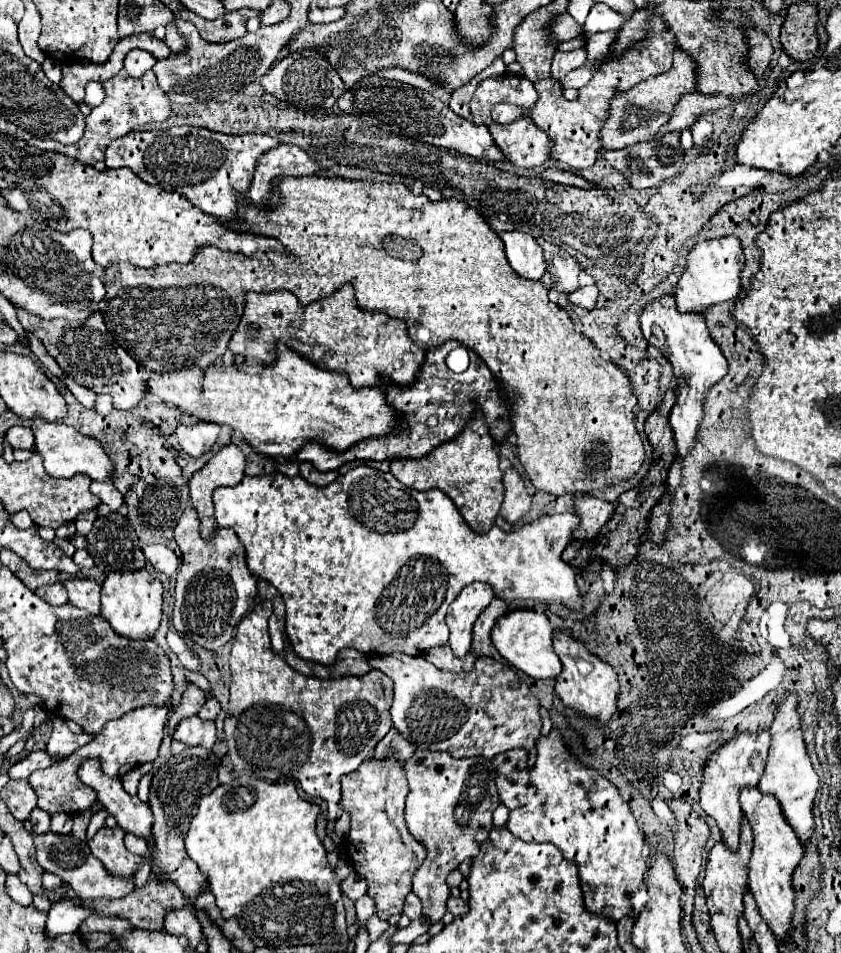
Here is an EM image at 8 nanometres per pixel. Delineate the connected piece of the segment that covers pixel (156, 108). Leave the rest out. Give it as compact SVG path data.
M121 70L115 78L103 82L103 88L105 88L105 100L99 106L95 106L91 110L91 114L87 116L85 134L77 144L59 146L53 140L39 140L39 138L32 139L33 144L41 150L53 150L53 152L59 152L63 156L77 158L79 162L83 162L87 166L95 166L97 162L105 160L105 150L113 140L133 132L137 126L143 126L149 122L165 122L171 116L171 100L159 88L157 78L151 70L147 74L143 74L141 78L131 78L125 70Z

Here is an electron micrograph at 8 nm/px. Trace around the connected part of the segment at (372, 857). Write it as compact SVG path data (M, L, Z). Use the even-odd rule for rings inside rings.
M369 758L341 780L341 808L351 816L347 852L355 872L367 880L367 894L375 900L377 916L383 920L403 912L405 896L411 892L413 874L427 856L425 846L409 834L405 824L403 810L407 792L403 764L397 758Z

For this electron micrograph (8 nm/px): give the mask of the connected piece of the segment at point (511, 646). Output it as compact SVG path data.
M513 610L499 616L491 630L491 642L509 664L531 678L555 678L561 672L561 662L553 652L553 628L543 612Z

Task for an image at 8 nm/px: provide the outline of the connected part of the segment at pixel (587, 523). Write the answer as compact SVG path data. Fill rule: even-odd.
M581 496L575 500L575 514L579 516L579 530L575 530L573 538L595 538L597 532L607 524L615 506L595 496Z

